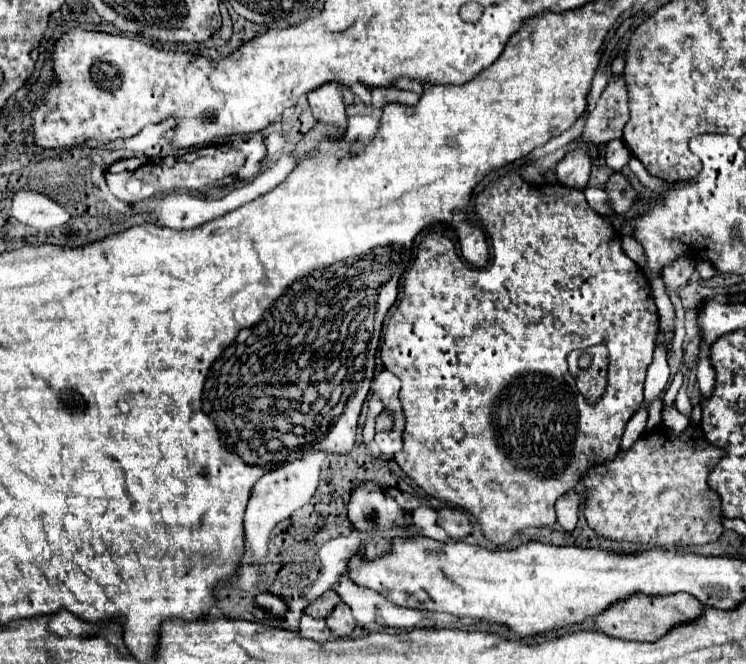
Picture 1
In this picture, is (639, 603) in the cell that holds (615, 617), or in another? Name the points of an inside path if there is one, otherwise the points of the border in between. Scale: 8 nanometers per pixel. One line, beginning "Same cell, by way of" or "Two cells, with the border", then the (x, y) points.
Same cell, by way of (625, 612)

